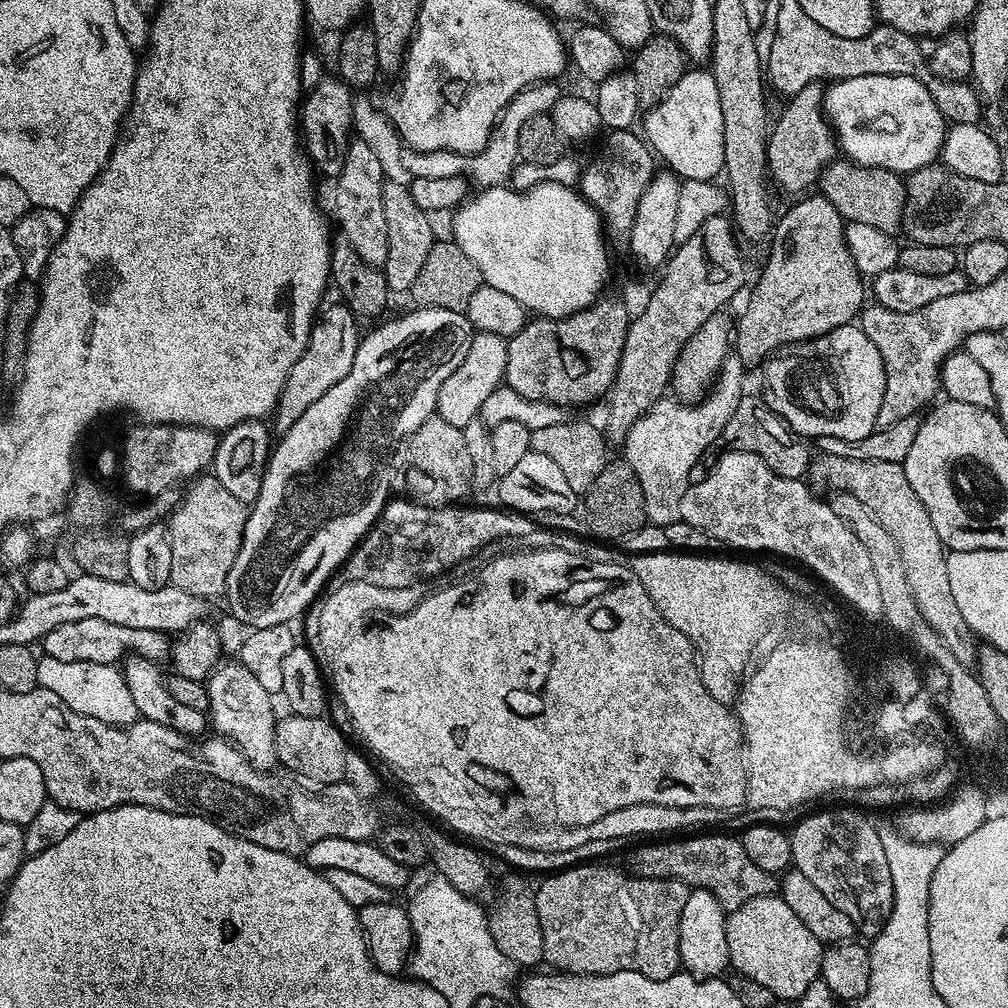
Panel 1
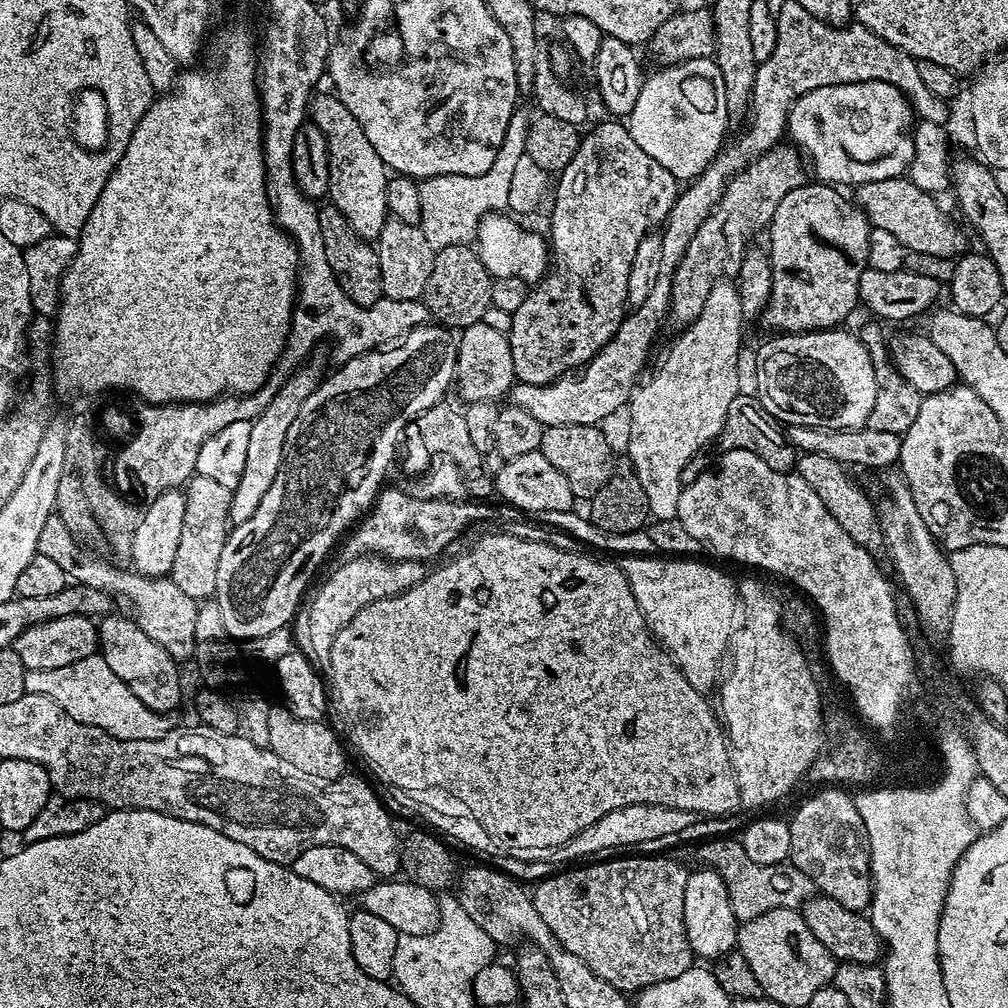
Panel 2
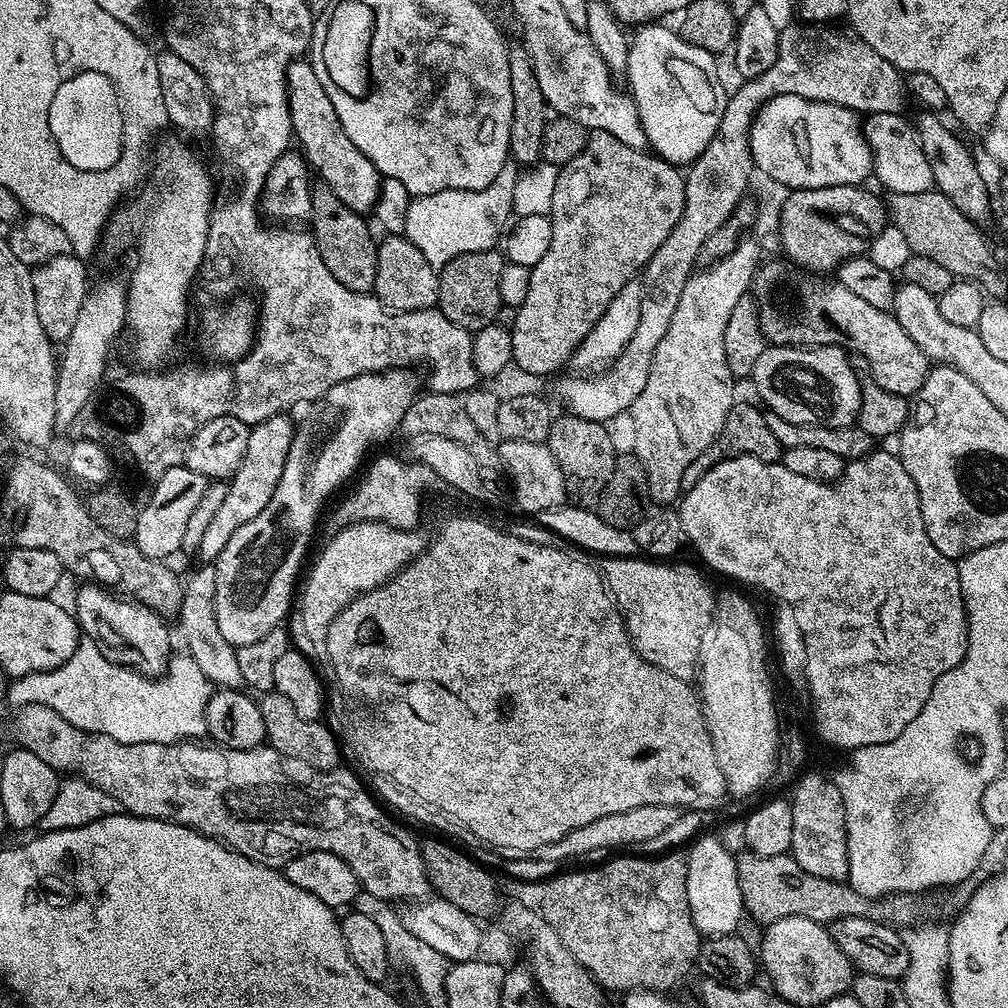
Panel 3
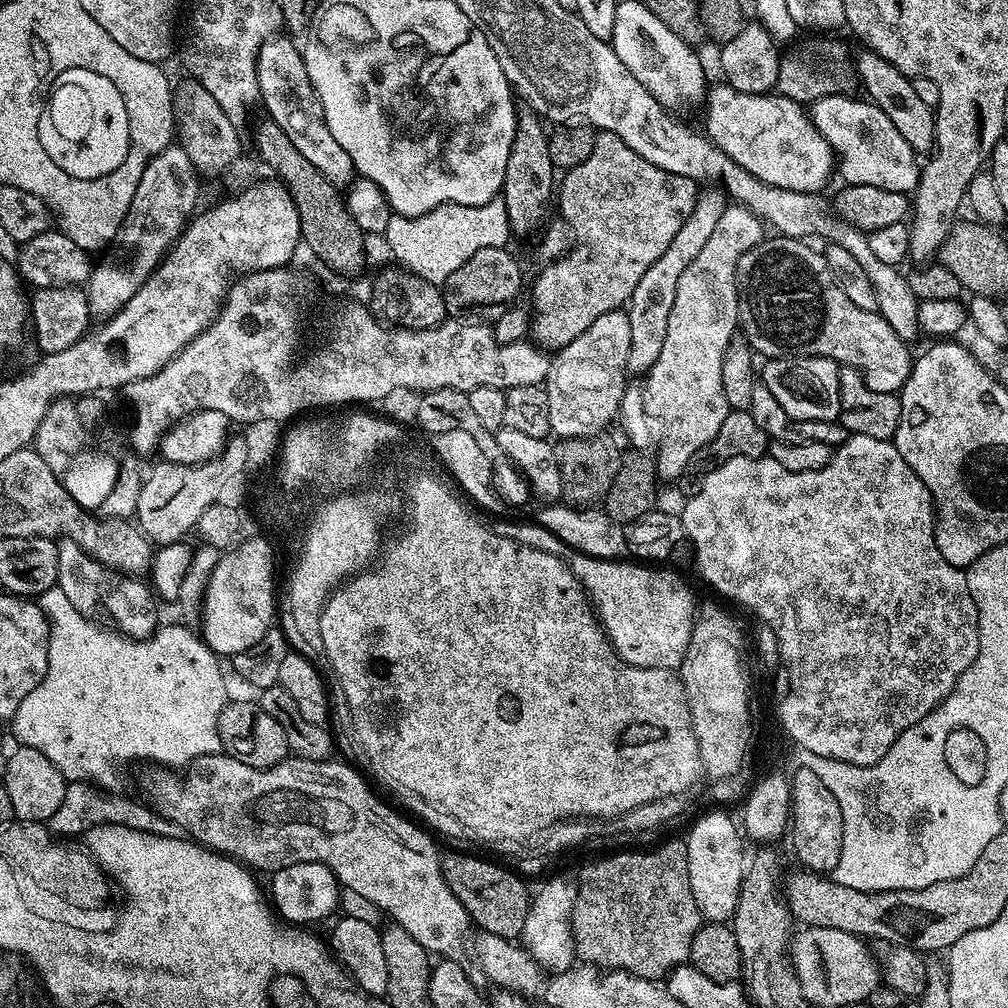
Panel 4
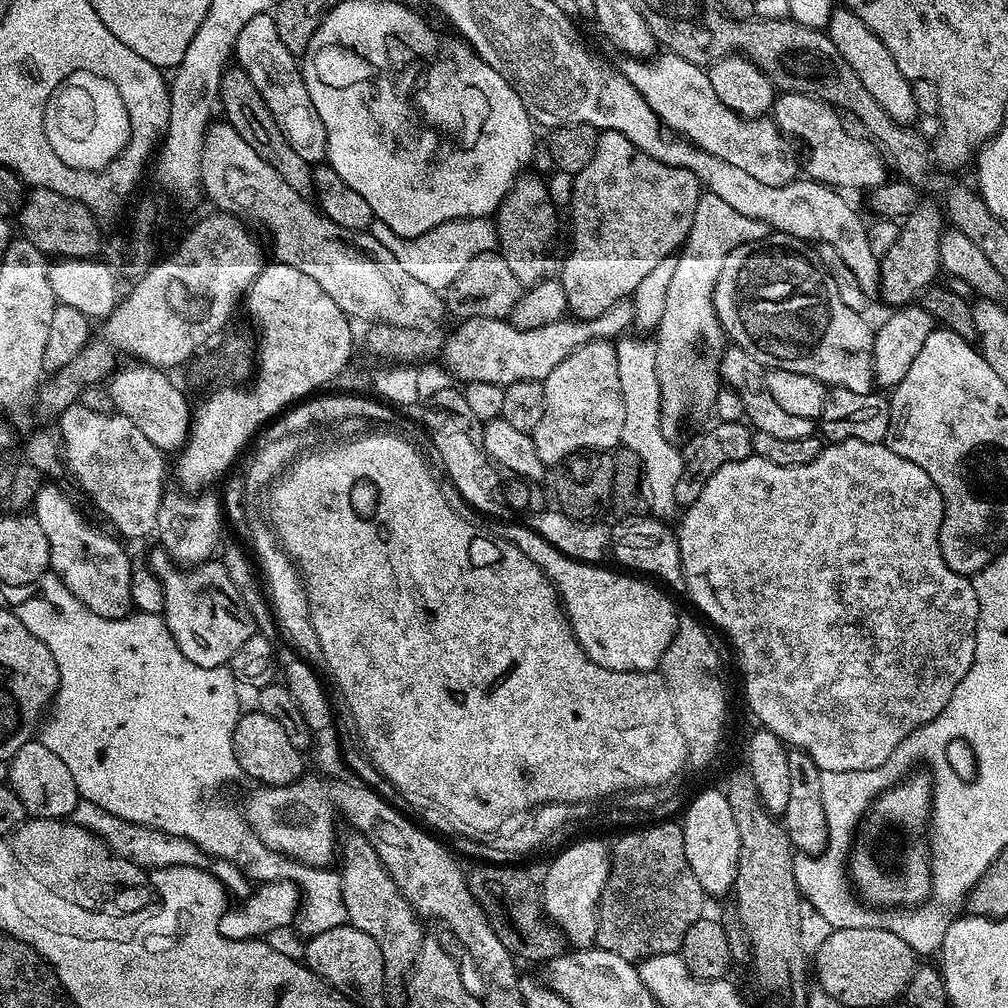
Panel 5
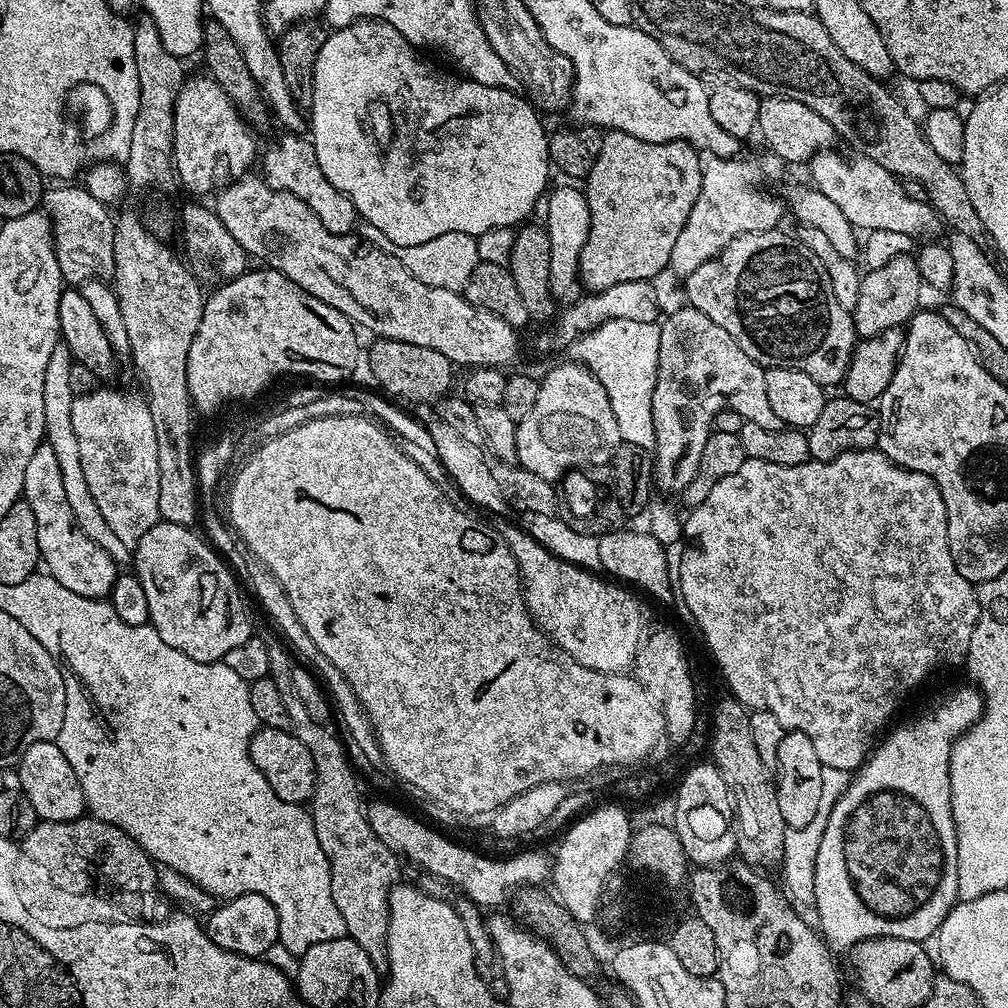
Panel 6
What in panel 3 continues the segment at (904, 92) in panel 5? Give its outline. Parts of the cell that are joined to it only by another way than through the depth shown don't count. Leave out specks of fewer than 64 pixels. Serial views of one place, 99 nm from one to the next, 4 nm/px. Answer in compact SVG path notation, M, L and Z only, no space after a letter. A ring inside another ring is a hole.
M924 110L919 113L921 116L914 120L916 137L920 140L922 154L930 164L931 173L935 187L966 218L970 218L975 224L983 225L984 219L992 212L992 204L988 201L988 188L984 185L984 176L980 173L980 168L976 165L976 160L972 157L972 152L939 120L937 113L932 110Z

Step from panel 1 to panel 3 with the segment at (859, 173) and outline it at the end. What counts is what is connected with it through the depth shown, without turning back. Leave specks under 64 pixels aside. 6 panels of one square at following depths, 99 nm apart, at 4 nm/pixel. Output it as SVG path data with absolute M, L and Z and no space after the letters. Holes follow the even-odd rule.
M939 190L916 194L891 193L887 197L886 207L891 227L902 230L912 255L934 258L934 262L939 262L944 269L950 270L954 278L975 280L988 290L999 282L1000 260L996 257L995 246L988 241L987 234L983 232L985 229L970 218L966 218L966 214L962 214L962 210L958 210L958 206L954 206L954 202L950 202L950 198L946 198Z

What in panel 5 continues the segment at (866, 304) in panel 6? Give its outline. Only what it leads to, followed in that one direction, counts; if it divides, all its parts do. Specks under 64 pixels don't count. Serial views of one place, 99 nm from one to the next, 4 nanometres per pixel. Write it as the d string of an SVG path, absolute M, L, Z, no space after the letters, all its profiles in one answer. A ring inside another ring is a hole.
M921 203L919 208L909 212L900 224L900 237L886 254L880 257L880 290L888 306L907 306L933 283L940 267L940 234L945 231L946 220L935 203Z

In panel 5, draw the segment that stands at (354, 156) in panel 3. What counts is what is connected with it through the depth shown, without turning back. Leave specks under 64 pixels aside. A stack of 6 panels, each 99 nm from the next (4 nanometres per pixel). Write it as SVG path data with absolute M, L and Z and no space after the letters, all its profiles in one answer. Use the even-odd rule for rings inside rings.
M272 12L258 14L250 18L246 26L242 26L236 39L234 60L239 67L246 70L246 74L250 74L250 82L258 86L262 102L270 106L270 114L274 114L278 130L286 134L286 140L295 153L311 166L320 164L328 155L326 126L322 126L322 118L318 118L318 110L314 110L314 102L310 102L310 90L306 90L301 61L290 54L282 38L278 38L276 17Z

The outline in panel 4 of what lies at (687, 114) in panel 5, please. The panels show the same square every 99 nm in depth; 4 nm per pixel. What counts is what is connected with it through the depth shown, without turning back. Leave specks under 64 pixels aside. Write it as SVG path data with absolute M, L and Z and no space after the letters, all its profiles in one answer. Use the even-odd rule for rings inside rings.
M717 82L707 89L703 108L703 131L708 139L764 184L782 190L819 193L828 175L834 172L832 148L812 124L809 113L789 96L751 96Z

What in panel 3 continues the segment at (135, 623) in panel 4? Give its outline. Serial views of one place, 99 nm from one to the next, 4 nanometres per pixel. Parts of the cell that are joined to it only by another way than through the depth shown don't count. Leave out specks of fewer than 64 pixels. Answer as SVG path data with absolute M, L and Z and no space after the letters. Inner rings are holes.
M84 582L79 586L81 588L76 592L74 615L81 633L94 641L110 662L132 668L149 678L164 675L168 670L168 661L174 655L172 636L164 625L165 617L139 604L137 600L113 594L95 582Z

